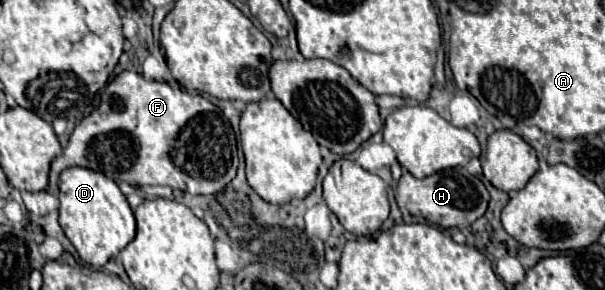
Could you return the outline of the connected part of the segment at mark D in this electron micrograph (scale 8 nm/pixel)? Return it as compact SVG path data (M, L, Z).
M68 167L60 173L60 225L86 265L102 267L136 235L136 219L118 185L100 171Z

